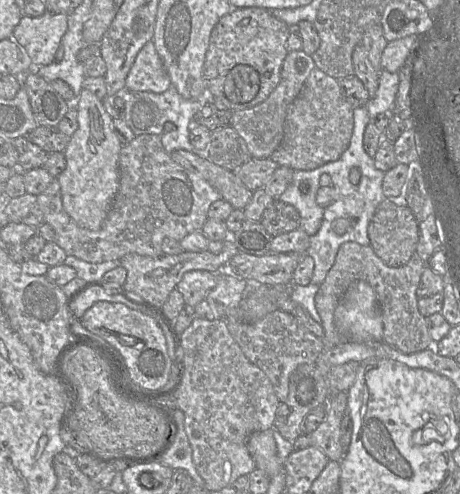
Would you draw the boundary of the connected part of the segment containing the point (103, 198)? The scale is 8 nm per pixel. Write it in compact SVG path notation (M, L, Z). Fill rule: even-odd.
M82 89L71 107L76 107L78 111L78 129L64 151L66 168L57 177L62 204L78 226L97 231L105 221L119 190L119 156L122 144L114 132L113 119L102 101L91 91Z

